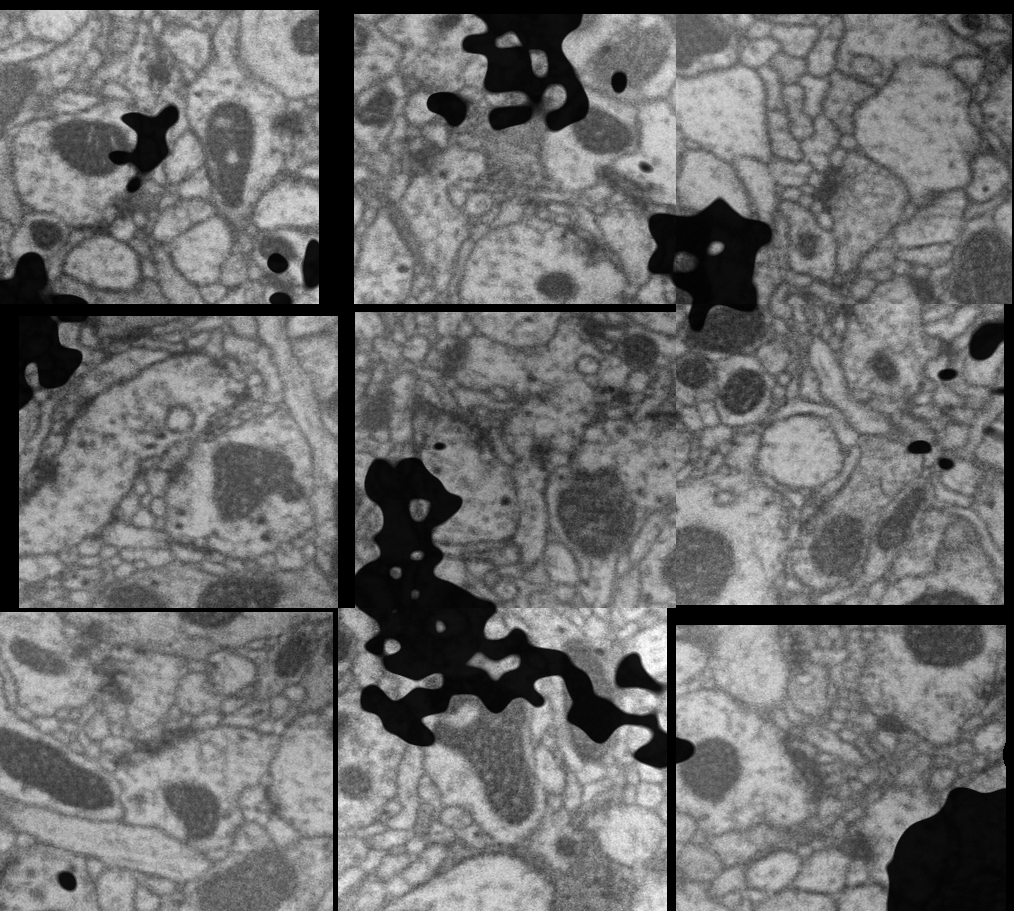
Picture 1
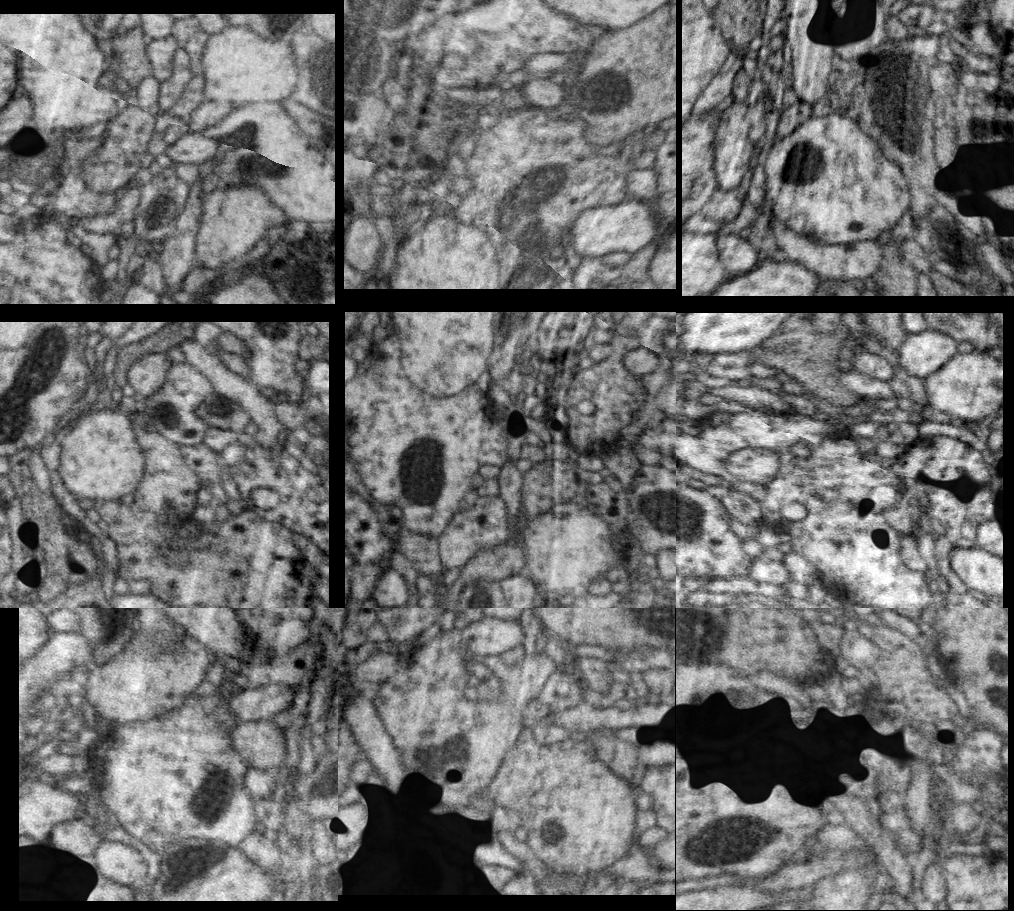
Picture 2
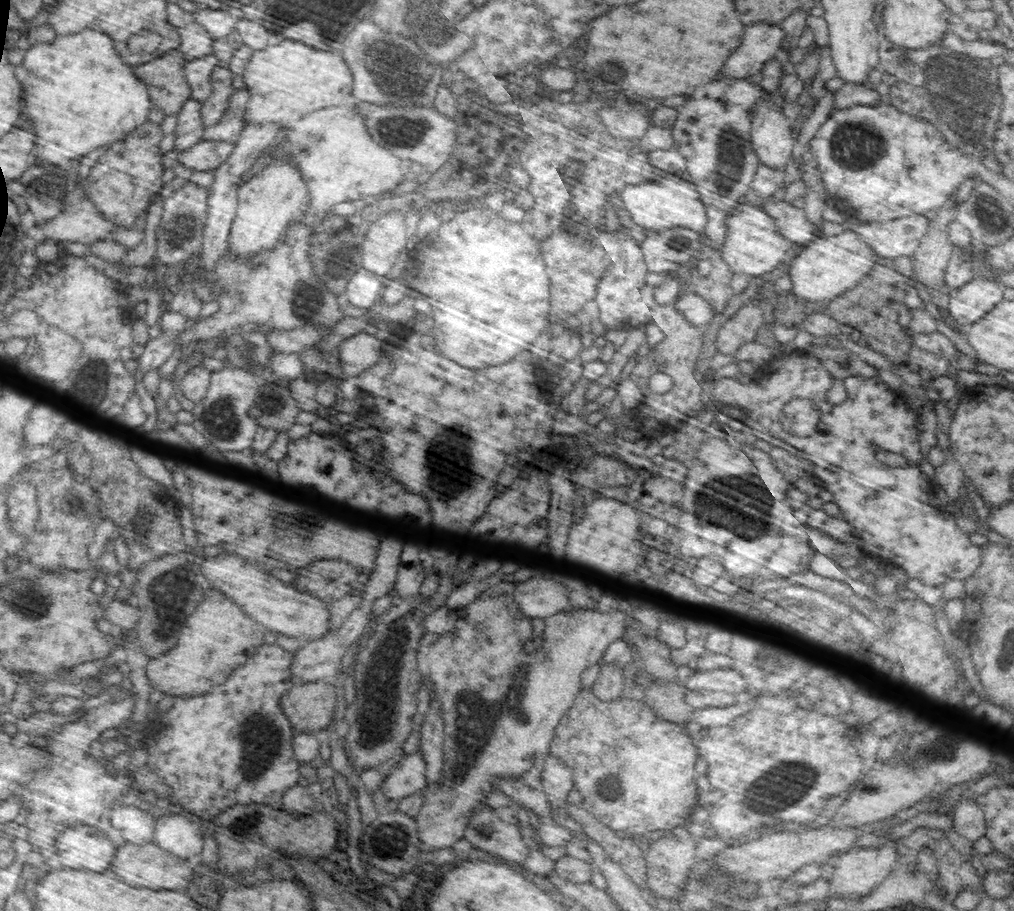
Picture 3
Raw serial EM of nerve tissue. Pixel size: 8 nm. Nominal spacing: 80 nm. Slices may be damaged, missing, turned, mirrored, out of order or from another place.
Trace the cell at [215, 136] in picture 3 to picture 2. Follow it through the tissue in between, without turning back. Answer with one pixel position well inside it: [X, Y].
[192, 97]

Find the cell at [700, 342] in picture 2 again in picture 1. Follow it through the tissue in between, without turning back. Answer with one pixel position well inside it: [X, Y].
[104, 263]

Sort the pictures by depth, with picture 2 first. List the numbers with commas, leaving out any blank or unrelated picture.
2, 3, 1

